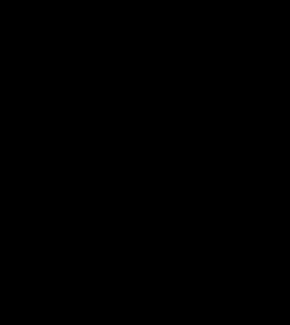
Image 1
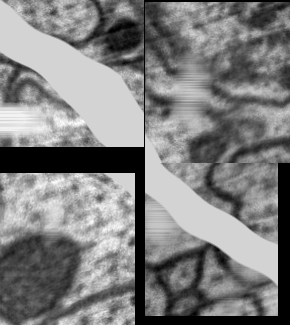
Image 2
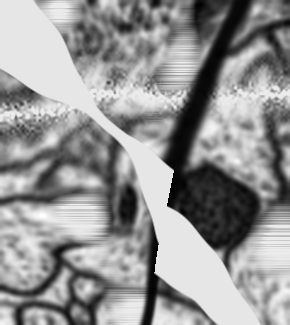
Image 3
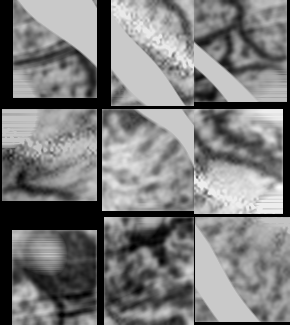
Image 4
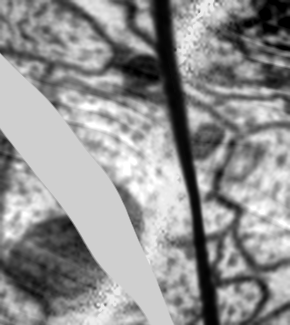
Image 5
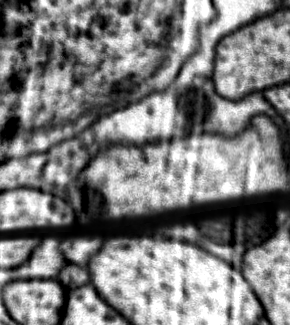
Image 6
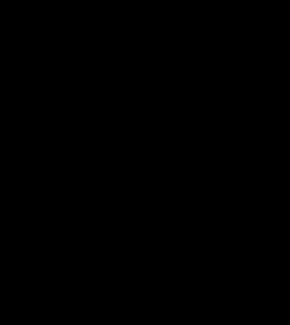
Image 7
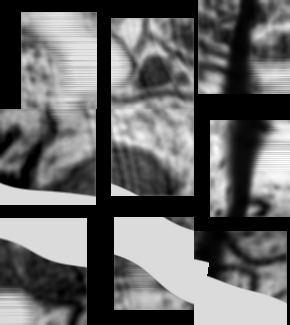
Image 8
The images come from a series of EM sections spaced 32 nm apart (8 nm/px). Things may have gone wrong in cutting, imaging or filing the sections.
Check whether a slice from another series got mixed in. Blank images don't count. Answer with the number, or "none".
none

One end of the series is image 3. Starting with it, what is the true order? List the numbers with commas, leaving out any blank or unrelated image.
3, 6, 4, 5, 2, 8

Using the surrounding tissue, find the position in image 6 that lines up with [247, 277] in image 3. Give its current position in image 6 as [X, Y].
[278, 275]

